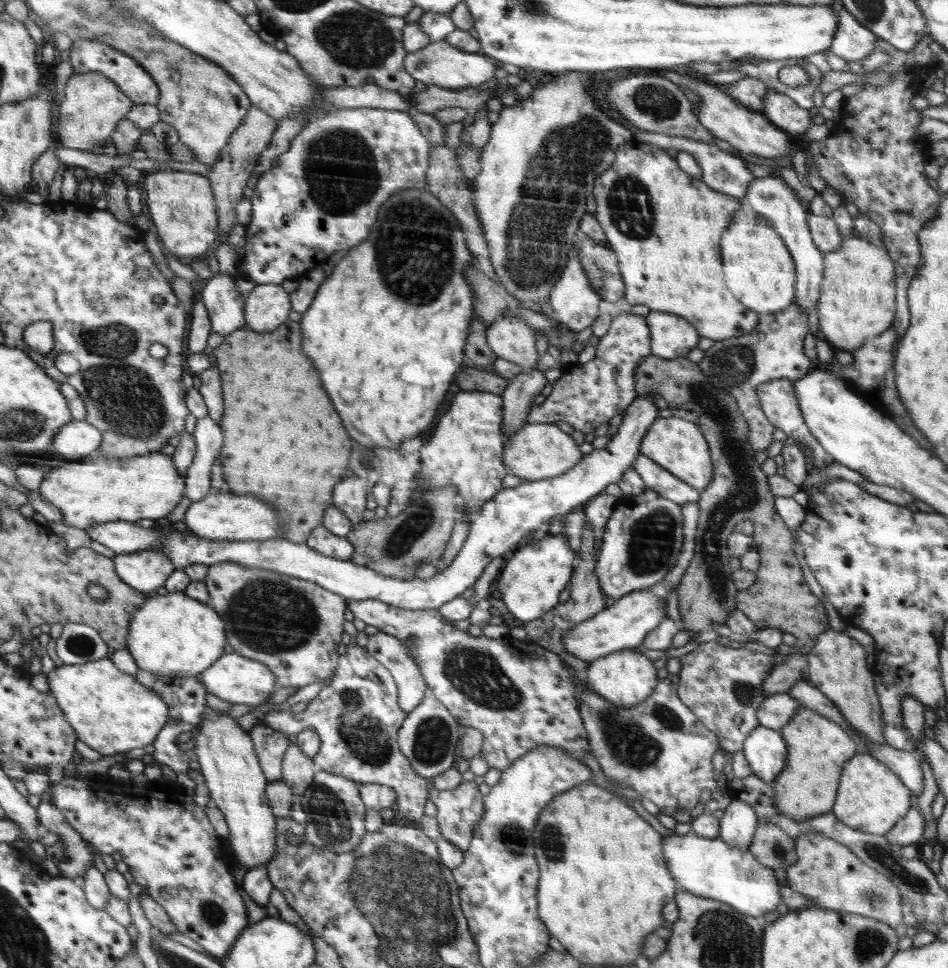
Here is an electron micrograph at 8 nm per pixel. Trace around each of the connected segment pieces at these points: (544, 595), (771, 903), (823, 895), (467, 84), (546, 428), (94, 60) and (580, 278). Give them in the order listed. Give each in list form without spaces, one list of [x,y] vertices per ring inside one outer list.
[[[561,534],[547,535],[541,540],[534,542],[524,542],[516,550],[512,558],[510,558],[504,566],[498,580],[496,580],[495,588],[497,594],[501,595],[501,600],[506,604],[506,608],[514,618],[522,622],[530,622],[530,620],[541,619],[541,616],[557,606],[560,592],[572,582],[574,560],[574,544],[570,543],[566,537]]]
[[[674,832],[666,836],[664,840],[664,855],[668,868],[672,871],[678,889],[681,891],[685,890],[696,896],[719,900],[719,902],[730,904],[730,907],[754,917],[762,917],[766,912],[786,911],[779,891],[782,886],[777,880],[776,872],[758,861],[753,853],[742,848],[734,848],[733,845],[719,837],[709,839],[692,832],[684,835],[678,835]]]
[[[807,832],[796,838],[796,853],[798,860],[785,869],[789,887],[808,897],[812,905],[868,916],[895,927],[904,920],[904,905],[897,885],[883,873],[870,868],[841,841],[821,832]]]
[[[445,38],[431,42],[428,47],[421,48],[420,51],[407,54],[404,67],[414,80],[448,89],[476,88],[490,80],[497,69],[492,60],[484,58],[481,52],[471,53],[454,48]]]
[[[526,424],[511,434],[504,447],[503,464],[528,482],[564,475],[583,459],[579,444],[554,424]]]
[[[78,39],[71,47],[71,64],[73,74],[88,74],[89,72],[101,72],[110,77],[137,105],[155,104],[161,102],[161,88],[153,73],[129,53],[122,49],[114,48],[114,45],[102,42],[98,39]]]
[[[571,252],[569,266],[562,271],[561,279],[550,292],[549,303],[555,310],[554,318],[578,334],[598,318],[600,301],[600,296],[588,283],[577,252]]]

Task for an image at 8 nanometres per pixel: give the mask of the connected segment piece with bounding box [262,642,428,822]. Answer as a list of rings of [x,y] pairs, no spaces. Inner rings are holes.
[[[354,642],[349,645],[348,652],[342,654],[337,672],[331,678],[330,684],[320,690],[314,700],[309,702],[306,710],[302,712],[278,711],[278,713],[266,713],[262,723],[274,728],[284,735],[298,735],[307,728],[318,733],[320,739],[319,751],[313,757],[314,762],[322,768],[322,771],[334,775],[346,777],[358,784],[382,784],[394,789],[398,793],[397,816],[411,822],[420,822],[424,816],[424,804],[428,800],[428,779],[418,774],[404,754],[398,741],[398,736],[408,713],[402,710],[396,702],[396,684],[392,674],[380,661],[375,660],[362,647]]]

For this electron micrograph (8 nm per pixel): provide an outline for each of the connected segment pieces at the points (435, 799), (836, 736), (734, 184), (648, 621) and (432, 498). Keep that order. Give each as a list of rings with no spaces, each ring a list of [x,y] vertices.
[[[462,781],[454,790],[430,791],[430,802],[437,808],[436,820],[440,834],[446,837],[454,846],[465,851],[470,845],[474,829],[484,814],[484,795],[478,790],[474,781]]]
[[[802,707],[780,730],[788,744],[788,763],[772,784],[779,813],[801,821],[832,810],[844,767],[858,754],[858,744],[837,721]]]
[[[638,130],[634,138],[650,142],[652,145],[658,145],[660,148],[676,149],[680,153],[694,155],[696,157],[696,163],[698,163],[701,180],[710,186],[710,188],[716,189],[718,192],[726,193],[728,196],[742,200],[746,191],[748,191],[750,182],[756,180],[744,160],[722,151],[717,145],[704,144],[704,142],[696,142],[696,140],[688,140],[688,138],[684,137],[641,130]]]
[[[642,589],[624,595],[611,604],[610,608],[597,612],[596,616],[591,616],[589,620],[570,629],[568,635],[562,639],[565,652],[587,664],[592,664],[616,652],[637,648],[648,633],[666,619],[666,607],[667,605],[650,589]]]
[[[419,470],[411,480],[419,484],[421,494],[411,496],[409,507],[398,517],[386,515],[381,519],[375,518],[372,522],[363,520],[362,524],[357,524],[345,536],[356,548],[356,554],[352,556],[354,564],[375,570],[384,576],[404,580],[414,578],[417,569],[426,562],[436,568],[453,536],[461,498],[455,486],[439,486],[429,490]]]

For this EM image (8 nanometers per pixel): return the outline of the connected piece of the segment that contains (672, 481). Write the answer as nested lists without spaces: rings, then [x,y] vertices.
[[[638,455],[631,468],[639,473],[647,488],[660,493],[662,497],[668,497],[681,505],[696,503],[700,499],[700,489],[694,488],[688,481],[680,480],[647,456]]]

